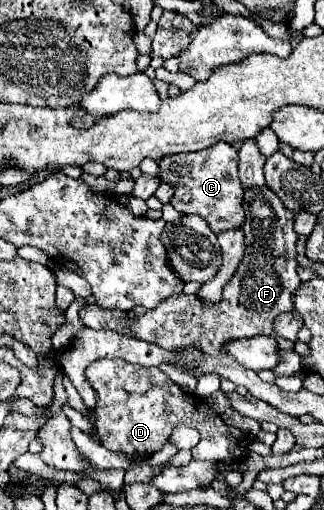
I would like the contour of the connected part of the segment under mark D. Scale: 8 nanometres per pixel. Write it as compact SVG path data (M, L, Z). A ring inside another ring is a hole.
M104 358L92 362L86 368L86 378L98 392L98 404L94 408L94 414L102 446L112 452L126 454L132 462L148 460L168 442L172 430L180 424L196 428L202 436L200 444L192 450L194 460L232 464L250 454L250 436L246 432L224 424L208 402L190 392L184 392L158 368L140 368L120 358Z

